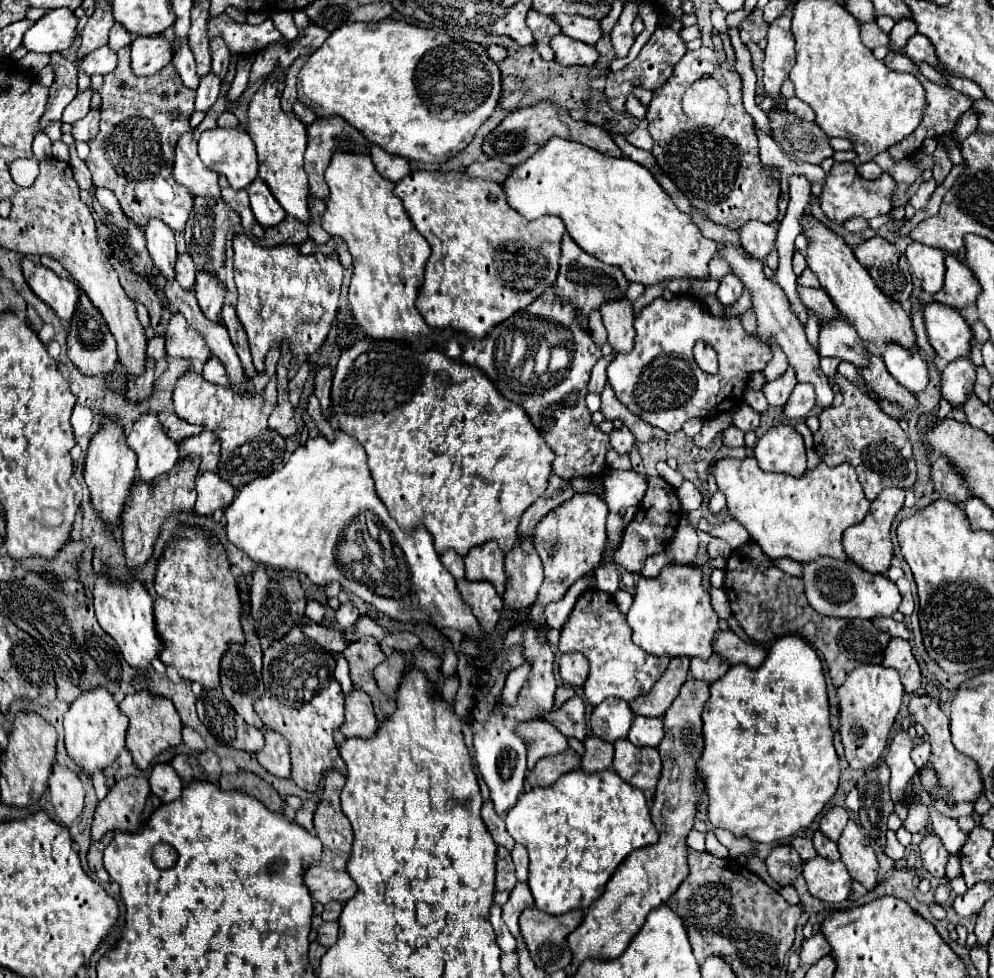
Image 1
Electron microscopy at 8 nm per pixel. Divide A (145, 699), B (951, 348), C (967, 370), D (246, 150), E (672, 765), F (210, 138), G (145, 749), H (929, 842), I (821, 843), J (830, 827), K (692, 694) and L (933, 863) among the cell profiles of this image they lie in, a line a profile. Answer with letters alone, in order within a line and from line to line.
A G
B
C
D F
E K
H L
I
J

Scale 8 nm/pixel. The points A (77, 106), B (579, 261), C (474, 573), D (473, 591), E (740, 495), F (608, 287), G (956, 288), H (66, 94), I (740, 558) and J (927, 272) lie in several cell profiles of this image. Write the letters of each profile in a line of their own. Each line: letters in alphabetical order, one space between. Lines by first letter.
A
B F
C
D
E
G
H
I
J

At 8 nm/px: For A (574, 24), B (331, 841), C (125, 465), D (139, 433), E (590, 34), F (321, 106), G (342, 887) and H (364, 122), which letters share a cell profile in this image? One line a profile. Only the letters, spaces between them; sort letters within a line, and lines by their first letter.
A E
B G
C
D
F H

